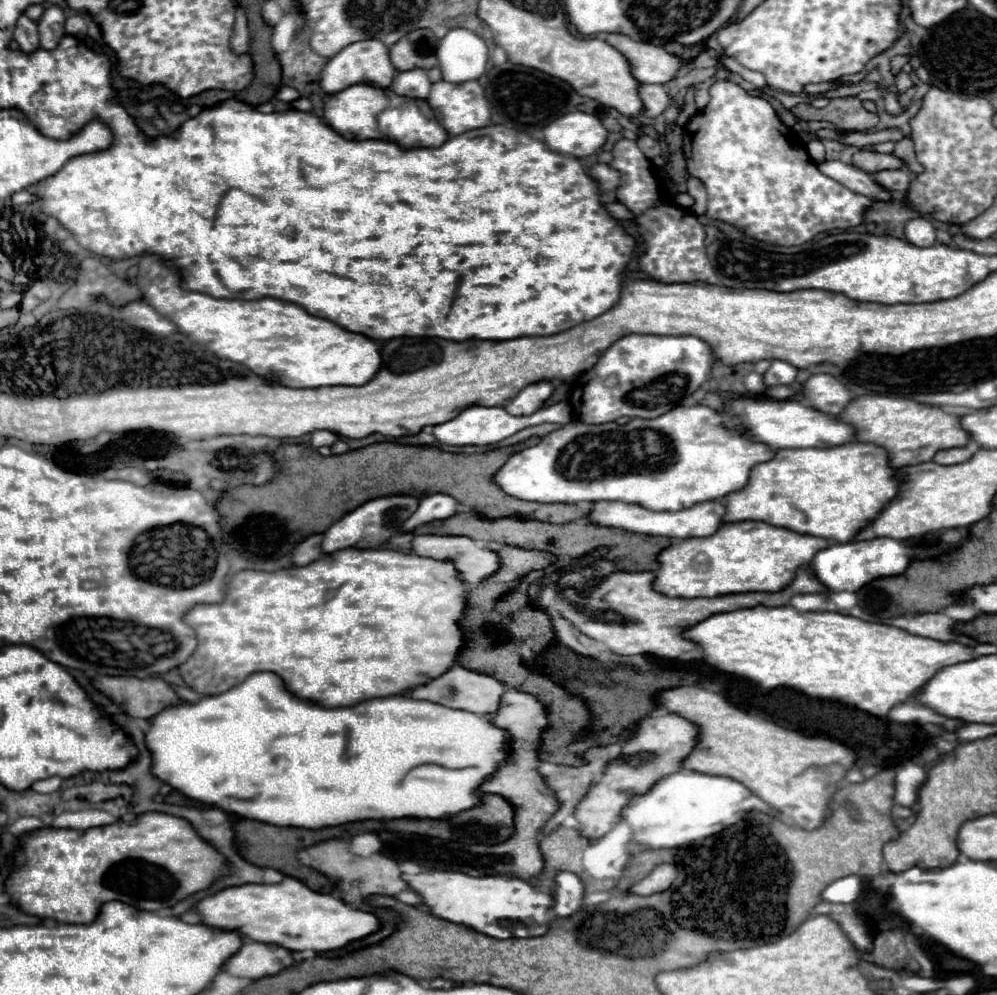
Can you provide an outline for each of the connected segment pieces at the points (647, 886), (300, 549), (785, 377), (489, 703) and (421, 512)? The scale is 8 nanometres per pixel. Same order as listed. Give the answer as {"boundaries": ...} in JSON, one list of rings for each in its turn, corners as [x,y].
{"boundaries":[[[[668,863],[656,865],[644,879],[636,881],[630,889],[626,889],[626,893],[628,895],[644,895],[644,897],[648,897],[648,895],[666,891],[672,885],[672,881],[676,879],[676,875],[678,875],[678,871],[676,871],[674,865],[668,865]]],[[[318,533],[318,535],[306,537],[304,541],[300,541],[300,543],[296,545],[296,549],[294,549],[292,563],[302,567],[302,565],[308,565],[308,563],[320,559],[320,557],[322,557],[322,549],[320,549],[320,545],[322,545],[322,537],[324,537],[324,535]]],[[[772,361],[772,367],[764,373],[764,381],[768,385],[790,385],[796,379],[798,369],[784,363],[784,361]]],[[[452,665],[440,677],[428,681],[428,683],[416,687],[416,689],[410,689],[408,693],[402,693],[402,695],[404,697],[412,697],[412,699],[424,699],[424,701],[440,703],[440,705],[450,707],[450,709],[464,709],[464,711],[478,713],[478,715],[494,715],[498,711],[500,697],[502,697],[502,693],[506,689],[508,689],[506,685],[502,685],[500,681],[496,681],[490,675],[474,673],[474,671],[468,671],[468,669],[460,667],[460,665]]],[[[434,493],[434,495],[428,495],[420,501],[420,507],[418,511],[402,525],[404,531],[412,531],[424,523],[430,523],[430,521],[436,521],[436,519],[448,519],[452,515],[458,513],[458,501],[450,495],[444,495],[444,493]]]]}

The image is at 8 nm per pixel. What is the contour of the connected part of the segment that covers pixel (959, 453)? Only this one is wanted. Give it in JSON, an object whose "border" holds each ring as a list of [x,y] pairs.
{"border":[[[964,445],[964,447],[954,447],[954,449],[944,449],[940,453],[936,453],[934,461],[940,465],[956,465],[956,463],[964,463],[972,457],[974,447]]]}

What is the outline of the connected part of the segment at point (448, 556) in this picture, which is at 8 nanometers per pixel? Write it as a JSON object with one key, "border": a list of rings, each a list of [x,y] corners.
{"border":[[[418,535],[412,539],[412,553],[438,561],[452,561],[460,581],[470,587],[478,587],[484,577],[492,575],[500,567],[498,555],[492,547],[468,537]]]}

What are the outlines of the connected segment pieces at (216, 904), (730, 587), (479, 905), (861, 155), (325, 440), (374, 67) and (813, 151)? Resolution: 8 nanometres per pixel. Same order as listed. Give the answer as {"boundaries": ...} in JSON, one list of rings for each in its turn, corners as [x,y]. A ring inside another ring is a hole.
{"boundaries":[[[[284,877],[274,885],[248,883],[240,887],[226,887],[200,899],[194,911],[208,927],[238,931],[246,939],[280,945],[290,951],[332,951],[378,929],[378,919],[372,913],[354,909],[332,895],[316,893],[294,877]]],[[[762,521],[720,525],[712,537],[690,537],[662,549],[656,557],[660,569],[652,585],[668,597],[718,597],[746,591],[774,593],[784,589],[796,575],[796,569],[810,563],[828,545],[828,539],[800,535]]],[[[450,870],[426,871],[426,873],[418,873],[418,875],[402,875],[402,877],[408,883],[408,887],[418,893],[418,897],[422,899],[422,905],[428,907],[428,911],[434,917],[470,927],[470,929],[474,929],[478,933],[484,933],[484,935],[490,935],[490,937],[498,937],[498,939],[538,937],[538,935],[544,935],[548,931],[548,923],[554,917],[548,909],[552,905],[550,893],[538,891],[528,881],[522,881],[522,879],[516,879],[516,877],[506,875],[472,877],[472,875],[463,872]]],[[[860,149],[852,157],[852,165],[866,173],[878,173],[878,171],[886,171],[886,169],[900,169],[904,163],[894,155],[882,155],[882,153]]],[[[314,431],[312,437],[310,437],[310,443],[312,447],[322,447],[322,445],[332,445],[338,437],[330,431]]],[[[368,39],[368,41],[356,41],[348,47],[344,47],[332,59],[328,59],[322,67],[320,87],[326,93],[338,93],[338,91],[342,91],[342,89],[346,89],[348,85],[354,85],[354,83],[370,83],[370,85],[386,89],[386,87],[390,87],[394,75],[396,75],[396,69],[392,69],[392,63],[390,63],[390,57],[388,57],[388,47],[382,41]]],[[[813,140],[807,144],[807,151],[810,152],[810,156],[812,160],[815,162],[823,162],[825,161],[825,149],[823,144],[820,141]]]]}

